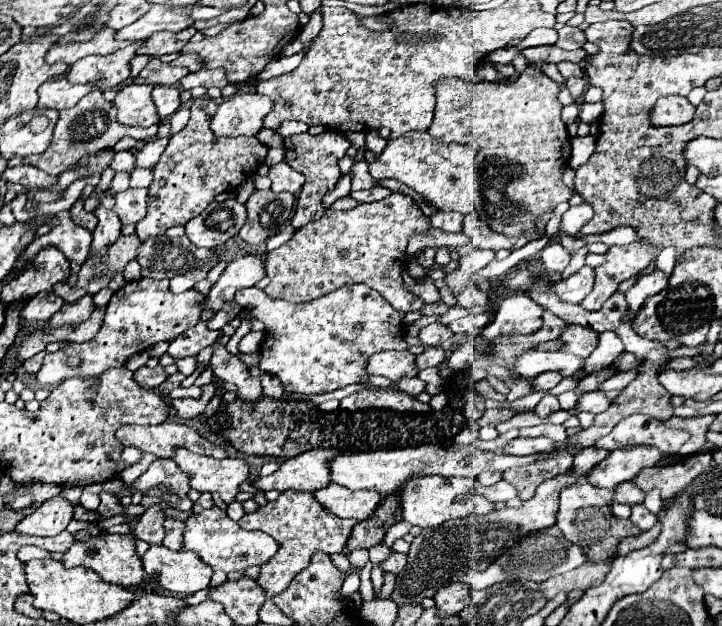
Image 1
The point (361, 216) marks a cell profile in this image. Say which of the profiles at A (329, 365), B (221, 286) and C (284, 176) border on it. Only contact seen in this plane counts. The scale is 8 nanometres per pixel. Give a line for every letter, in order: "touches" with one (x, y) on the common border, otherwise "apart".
A: touches (335, 290)
B: touches (265, 263)
C: apart

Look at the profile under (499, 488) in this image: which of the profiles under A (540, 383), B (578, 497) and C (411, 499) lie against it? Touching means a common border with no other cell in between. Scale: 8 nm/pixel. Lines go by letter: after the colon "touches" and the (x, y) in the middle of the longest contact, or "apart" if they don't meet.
A: apart
B: apart
C: touches (480, 495)

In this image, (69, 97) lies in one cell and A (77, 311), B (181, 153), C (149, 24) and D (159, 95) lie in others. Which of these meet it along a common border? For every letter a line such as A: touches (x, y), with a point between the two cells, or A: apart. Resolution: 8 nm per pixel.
A: apart
B: apart
C: apart
D: apart

